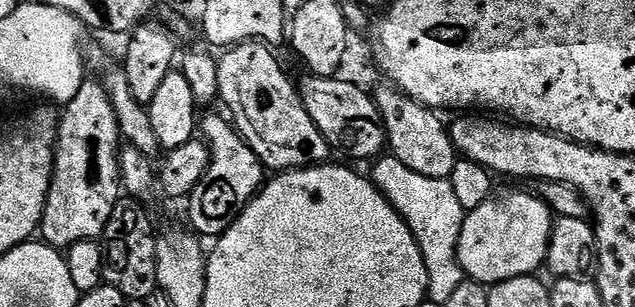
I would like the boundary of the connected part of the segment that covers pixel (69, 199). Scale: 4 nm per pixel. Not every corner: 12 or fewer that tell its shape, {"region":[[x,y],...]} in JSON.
{"region":[[84,79],[62,109],[42,239],[102,237],[121,199],[119,123]]}

